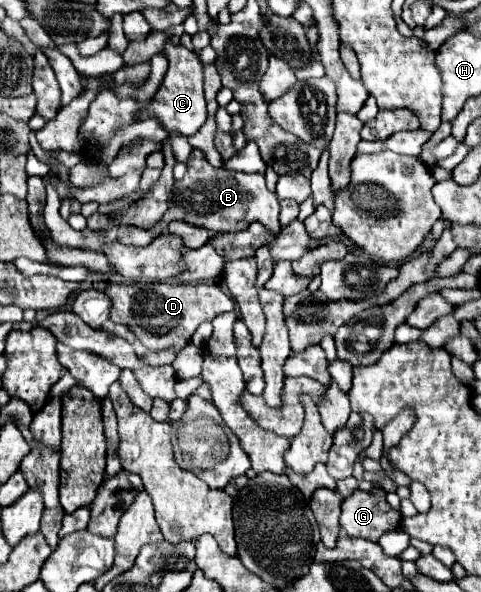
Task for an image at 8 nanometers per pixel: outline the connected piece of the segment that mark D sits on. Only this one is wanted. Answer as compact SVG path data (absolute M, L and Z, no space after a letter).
M111 284L105 294L111 300L111 320L127 326L151 352L173 348L181 350L195 328L223 312L233 312L235 302L217 285L207 284Z

